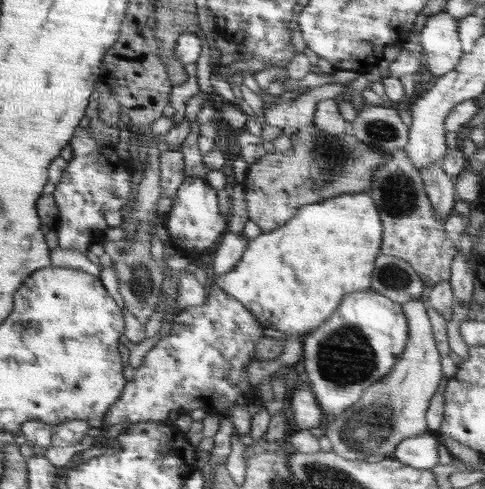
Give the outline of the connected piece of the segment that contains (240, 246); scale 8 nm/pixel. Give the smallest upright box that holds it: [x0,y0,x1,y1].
[211,231,248,276]

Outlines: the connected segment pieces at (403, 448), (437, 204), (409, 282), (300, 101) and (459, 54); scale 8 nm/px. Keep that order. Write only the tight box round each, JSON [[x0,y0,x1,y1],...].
[[394,433,439,469],[420,163,457,220],[371,254,424,303],[263,83,346,129],[419,13,463,83]]

